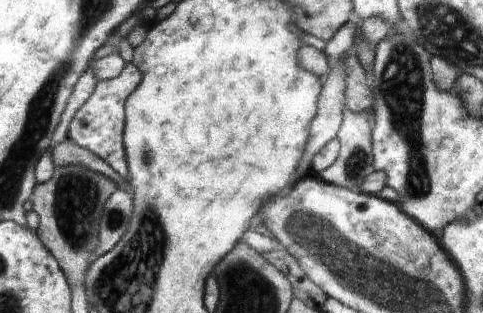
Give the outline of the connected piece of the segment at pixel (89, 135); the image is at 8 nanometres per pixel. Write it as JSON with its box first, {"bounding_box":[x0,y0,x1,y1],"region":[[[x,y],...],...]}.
{"bounding_box":[68,63,141,180],"region":[[[126,63],[119,76],[112,79],[100,80],[89,97],[89,100],[77,110],[70,120],[68,140],[84,149],[90,150],[101,160],[108,162],[124,180],[129,180],[128,164],[124,149],[123,133],[125,128],[126,98],[139,86],[141,71],[133,64]]]}

